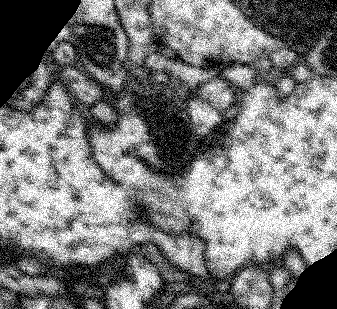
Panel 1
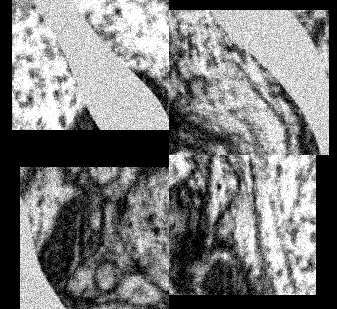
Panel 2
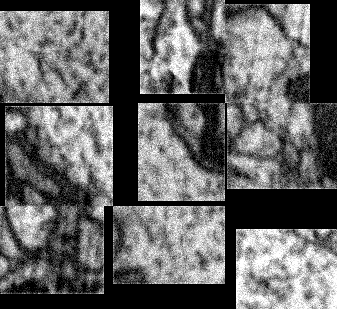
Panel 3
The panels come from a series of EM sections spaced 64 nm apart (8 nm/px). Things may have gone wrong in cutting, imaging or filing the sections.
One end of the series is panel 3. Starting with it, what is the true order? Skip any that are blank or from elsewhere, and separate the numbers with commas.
3, 2, 1

